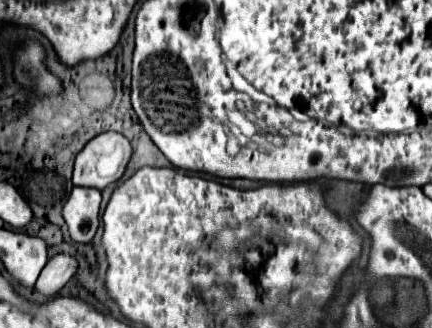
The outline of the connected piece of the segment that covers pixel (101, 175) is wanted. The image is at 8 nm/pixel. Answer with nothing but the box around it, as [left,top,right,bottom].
[73,132,131,190]

